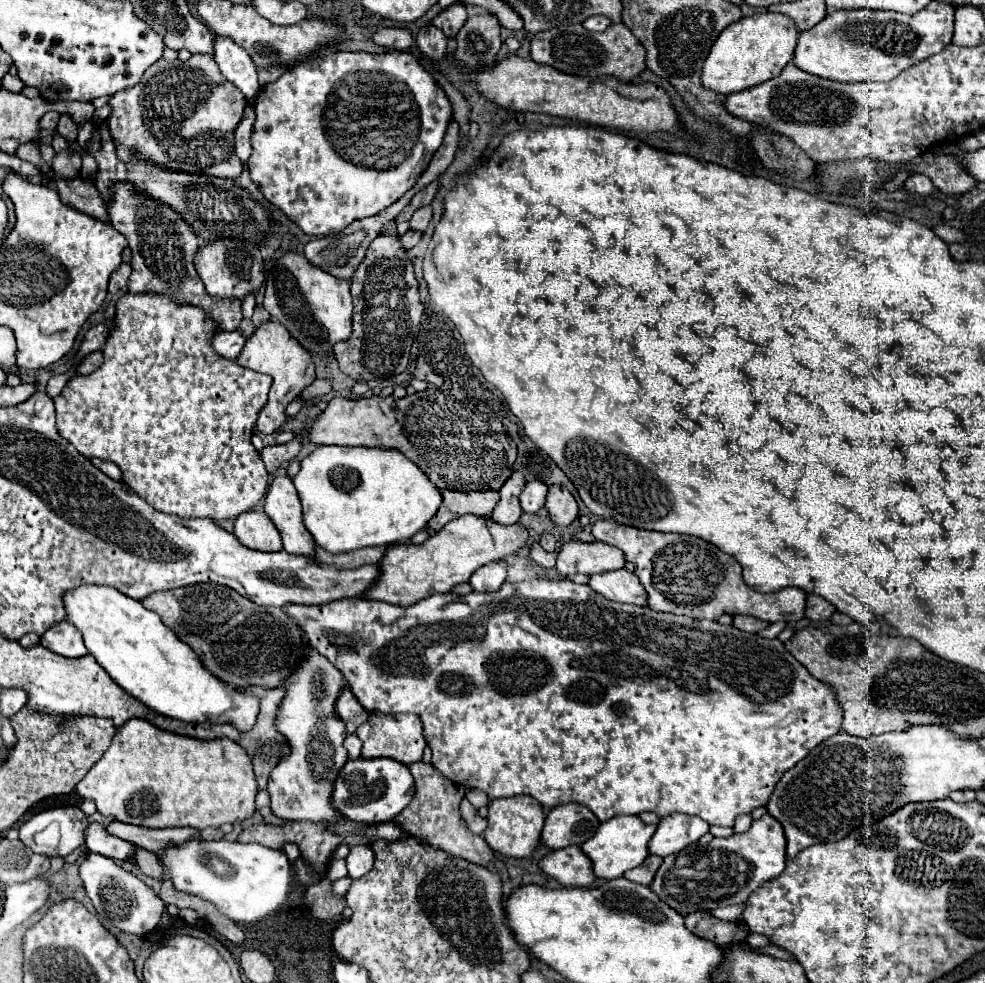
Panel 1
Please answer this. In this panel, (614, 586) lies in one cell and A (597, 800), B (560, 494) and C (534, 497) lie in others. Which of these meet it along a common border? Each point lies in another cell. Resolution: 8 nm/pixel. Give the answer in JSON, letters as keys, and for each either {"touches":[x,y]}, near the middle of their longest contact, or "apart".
{"A":{"touches":[613,600]},"B":"apart","C":"apart"}

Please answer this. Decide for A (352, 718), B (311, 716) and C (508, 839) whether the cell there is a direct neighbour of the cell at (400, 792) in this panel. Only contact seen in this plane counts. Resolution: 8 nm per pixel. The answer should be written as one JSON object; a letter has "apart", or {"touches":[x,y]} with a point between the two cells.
{"A":"apart","B":{"touches":[333,792]},"C":"apart"}

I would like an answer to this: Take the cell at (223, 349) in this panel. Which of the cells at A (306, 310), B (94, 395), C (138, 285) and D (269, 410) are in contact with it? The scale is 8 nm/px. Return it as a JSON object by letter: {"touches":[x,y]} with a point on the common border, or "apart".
{"A":"apart","B":{"touches":[215,352]},"C":{"touches":[227,331]},"D":{"touches":[241,348]}}

